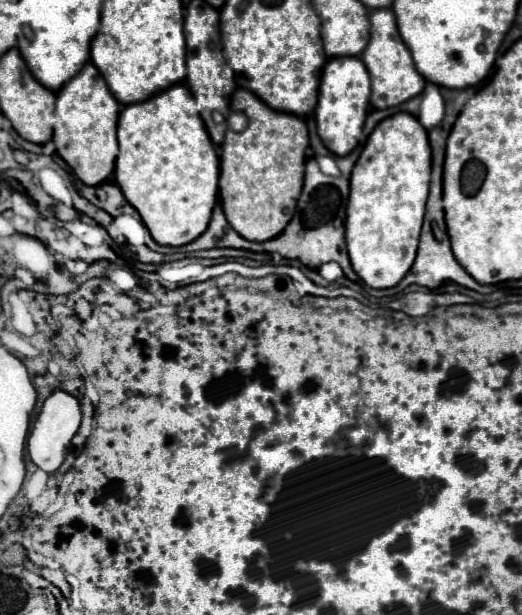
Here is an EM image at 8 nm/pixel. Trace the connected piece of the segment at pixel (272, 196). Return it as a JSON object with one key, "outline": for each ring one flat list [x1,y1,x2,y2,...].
{"outline":[[237,89,237,93,233,93,231,109,245,113,249,119,249,125,241,133,227,131,227,135,225,135,223,153,221,153,221,177,219,177,221,205,223,205,227,221,241,237,245,237,249,241,269,241,269,239,277,237,291,221,295,207,297,207,299,193,303,189,305,149,309,145,307,125,297,115,277,113,277,111,265,107,265,103,261,99,257,99,253,93,249,93,247,89]]}

